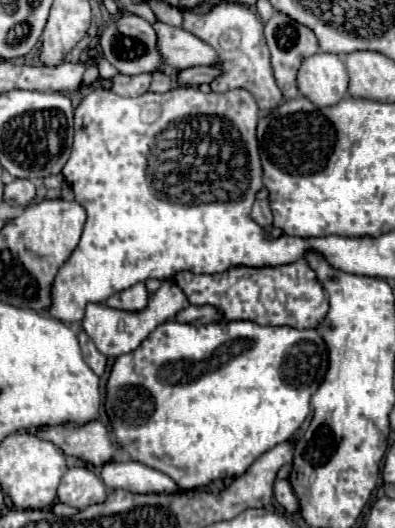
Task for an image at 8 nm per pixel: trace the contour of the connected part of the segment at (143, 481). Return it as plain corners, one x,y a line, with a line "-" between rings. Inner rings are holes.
111,461
101,469
109,489
129,489
131,493
175,493
179,487
161,471
137,461

